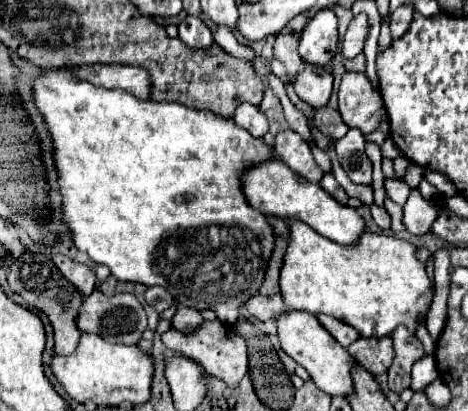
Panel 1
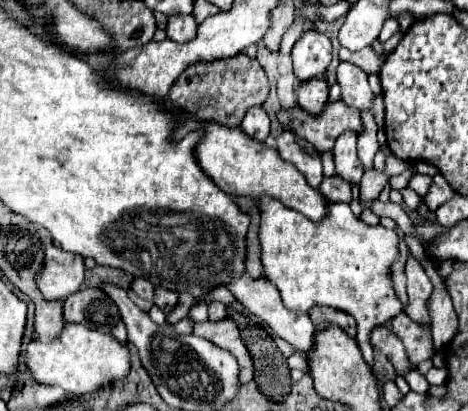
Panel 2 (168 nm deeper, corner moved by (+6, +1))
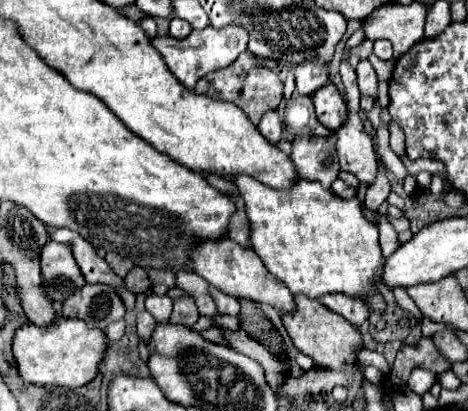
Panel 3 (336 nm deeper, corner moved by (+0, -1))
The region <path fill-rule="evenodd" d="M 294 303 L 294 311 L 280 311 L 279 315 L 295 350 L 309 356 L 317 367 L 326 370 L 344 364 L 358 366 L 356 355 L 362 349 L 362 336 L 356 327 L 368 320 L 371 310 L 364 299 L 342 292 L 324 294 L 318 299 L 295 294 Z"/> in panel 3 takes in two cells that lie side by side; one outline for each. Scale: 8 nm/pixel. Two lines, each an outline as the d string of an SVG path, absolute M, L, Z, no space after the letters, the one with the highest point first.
M328 293L321 296L319 302L331 309L332 312L340 314L343 319L356 326L366 322L370 315L370 307L364 299L357 296L350 296L347 293Z
M306 294L294 295L295 308L292 312L280 311L280 320L292 341L293 348L314 360L315 365L326 370L332 370L338 365L355 364L356 355L362 349L362 336L356 326L343 319L343 316Z

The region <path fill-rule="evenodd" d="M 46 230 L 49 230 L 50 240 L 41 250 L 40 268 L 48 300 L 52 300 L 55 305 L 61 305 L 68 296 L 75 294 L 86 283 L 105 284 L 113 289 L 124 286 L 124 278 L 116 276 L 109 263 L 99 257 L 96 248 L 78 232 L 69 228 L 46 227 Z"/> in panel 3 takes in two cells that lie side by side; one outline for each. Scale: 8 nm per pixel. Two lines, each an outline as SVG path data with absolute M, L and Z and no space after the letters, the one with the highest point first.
M46 227L51 240L62 244L68 244L72 248L72 255L79 265L79 269L88 284L105 284L113 289L124 286L124 278L114 274L109 263L99 257L96 248L83 238L78 232L69 228Z
M50 239L41 250L40 268L46 296L55 305L61 305L86 284L68 244Z

